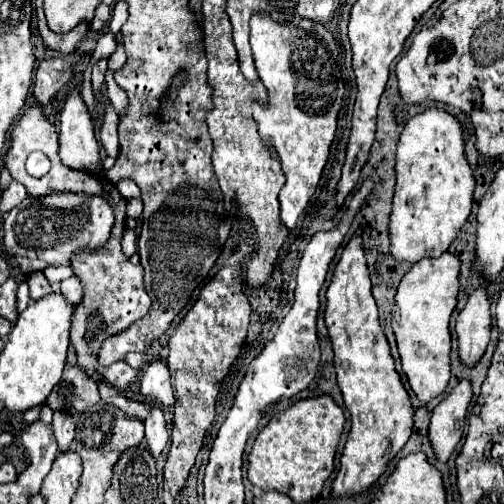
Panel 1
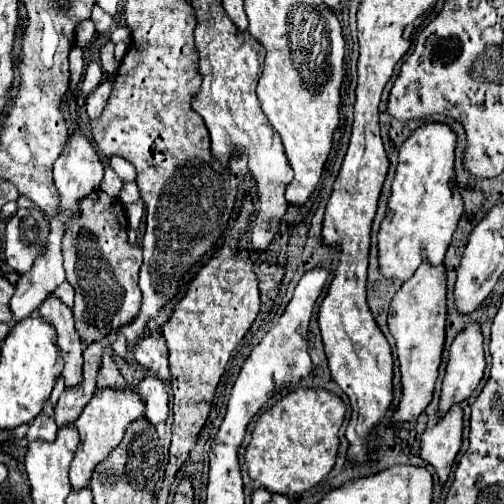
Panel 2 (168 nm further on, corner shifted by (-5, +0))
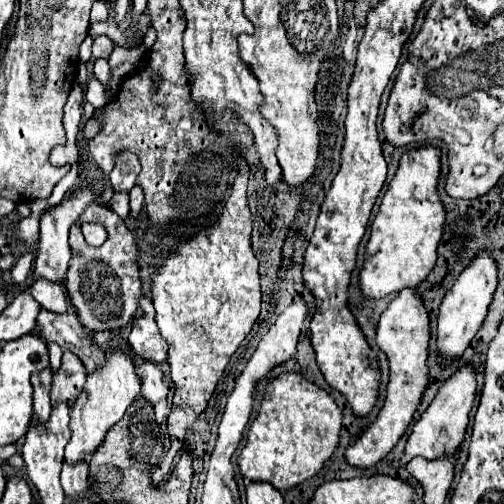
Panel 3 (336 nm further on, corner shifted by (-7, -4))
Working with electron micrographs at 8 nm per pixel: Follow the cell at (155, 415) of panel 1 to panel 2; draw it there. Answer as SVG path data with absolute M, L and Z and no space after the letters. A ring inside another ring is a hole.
M145 377L141 383L141 399L147 405L147 421L157 427L161 423L167 421L169 417L169 393L167 393L167 385L157 379L157 377Z

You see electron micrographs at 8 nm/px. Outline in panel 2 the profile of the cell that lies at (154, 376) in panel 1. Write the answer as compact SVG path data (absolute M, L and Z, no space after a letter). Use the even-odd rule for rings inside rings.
M145 335L135 345L135 361L143 367L145 373L169 381L169 363L167 363L167 347L163 337Z

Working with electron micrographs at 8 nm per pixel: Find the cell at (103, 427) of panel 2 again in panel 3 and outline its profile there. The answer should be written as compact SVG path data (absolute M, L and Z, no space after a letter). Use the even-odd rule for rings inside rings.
M115 349L105 355L105 363L97 367L93 373L87 373L87 381L83 385L81 395L71 405L71 439L65 447L65 459L67 463L77 463L79 459L89 459L91 451L99 447L103 441L103 433L111 429L111 423L117 423L123 417L123 411L127 409L127 403L131 399L137 399L141 395L141 381L135 375L135 363L131 355L127 355L121 349Z

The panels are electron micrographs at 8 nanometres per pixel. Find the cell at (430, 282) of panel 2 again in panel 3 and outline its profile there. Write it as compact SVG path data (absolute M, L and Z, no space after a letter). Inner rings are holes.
M403 289L389 307L381 313L377 323L377 347L389 361L389 383L383 407L377 419L357 437L357 441L345 449L345 461L353 467L373 467L381 461L401 439L409 427L421 395L427 387L427 351L429 351L429 315L423 301L415 295L415 289Z

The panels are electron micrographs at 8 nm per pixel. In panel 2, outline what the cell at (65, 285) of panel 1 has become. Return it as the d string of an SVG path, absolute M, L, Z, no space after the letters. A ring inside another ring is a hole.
M65 281L65 283L61 283L57 289L55 289L55 293L57 293L57 297L59 299L63 299L63 303L67 303L69 307L73 307L73 297L75 297L75 291L73 291L73 287Z

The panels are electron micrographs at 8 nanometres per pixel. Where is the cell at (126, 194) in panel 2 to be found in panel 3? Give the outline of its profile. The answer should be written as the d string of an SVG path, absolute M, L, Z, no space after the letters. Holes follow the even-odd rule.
M121 151L119 155L115 155L115 167L109 173L109 181L115 191L131 191L139 171L141 165L137 155L131 151Z

